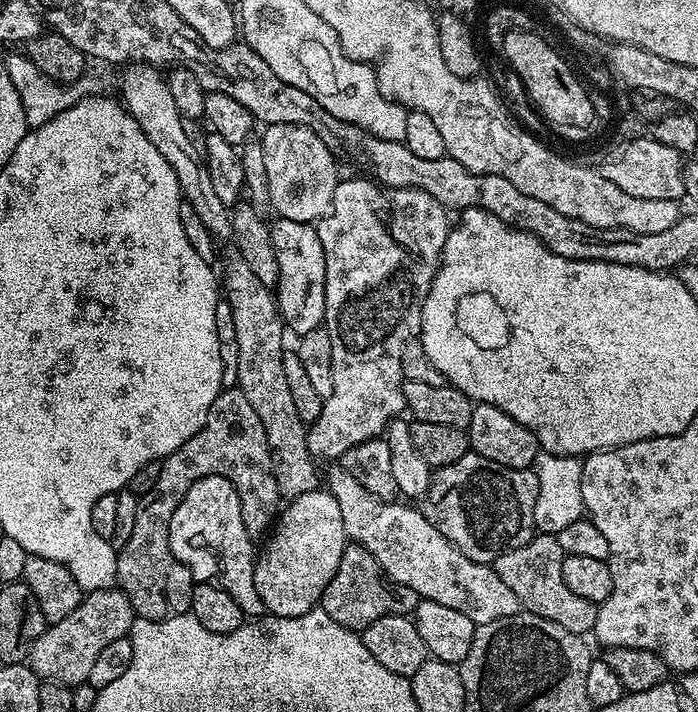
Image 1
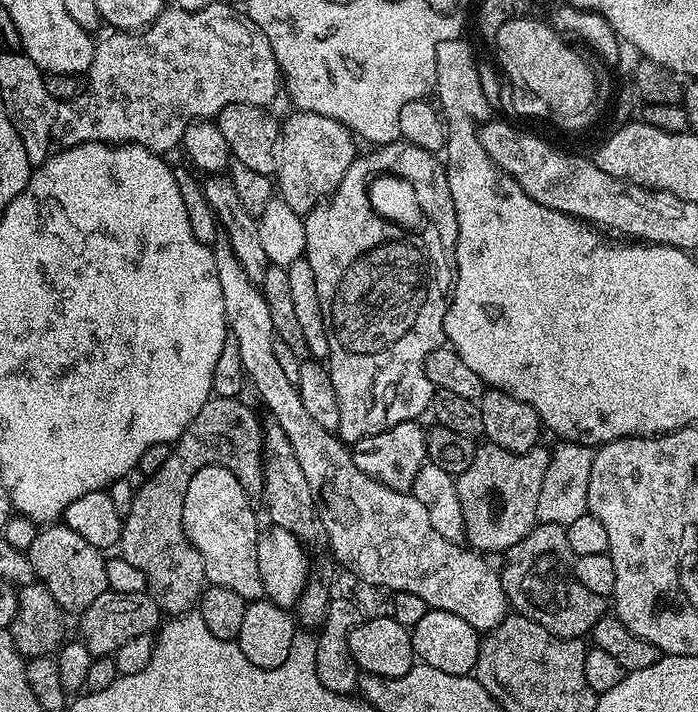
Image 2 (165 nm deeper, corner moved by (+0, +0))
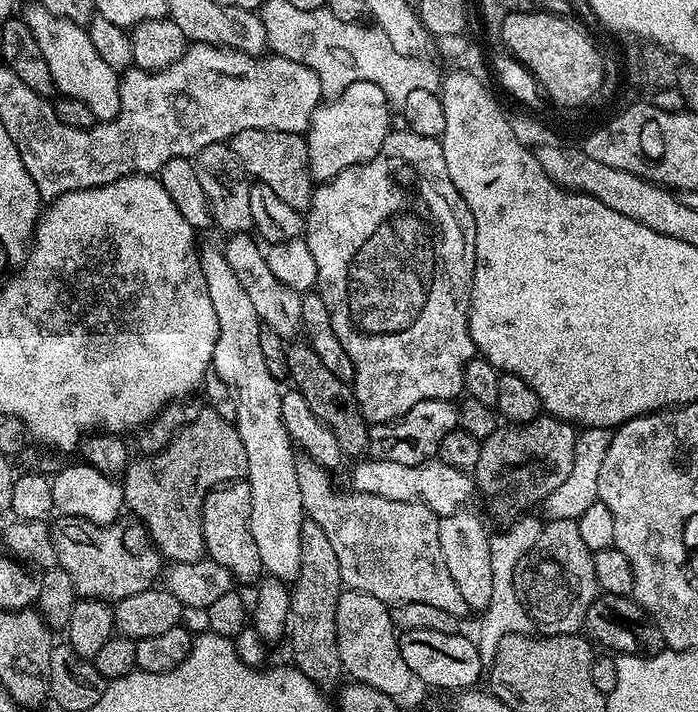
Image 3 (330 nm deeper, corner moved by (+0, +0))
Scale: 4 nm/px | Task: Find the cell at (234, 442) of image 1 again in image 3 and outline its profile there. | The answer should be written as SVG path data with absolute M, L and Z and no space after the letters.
M201 411L200 416L194 418L194 422L187 424L164 450L153 456L141 455L139 459L133 459L122 473L127 511L143 523L144 529L150 534L150 538L155 542L157 550L165 561L181 564L205 559L202 530L204 499L212 489L229 482L243 481L248 475L246 446L242 446L242 438L235 423L231 420L223 420L217 412Z

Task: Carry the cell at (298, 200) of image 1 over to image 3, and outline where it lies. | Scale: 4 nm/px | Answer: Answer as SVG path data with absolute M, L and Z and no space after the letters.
M354 82L338 98L321 103L308 124L308 174L323 182L342 174L355 164L379 157L383 140L393 127L390 105L382 86L374 82Z

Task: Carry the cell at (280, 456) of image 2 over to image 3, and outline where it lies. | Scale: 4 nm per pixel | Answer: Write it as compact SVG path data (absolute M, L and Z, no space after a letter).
M305 519L302 526L302 556L300 569L291 585L291 612L288 615L286 636L292 639L291 663L321 690L335 689L336 679L342 676L338 654L336 607L342 591L338 558L322 530L314 521Z

